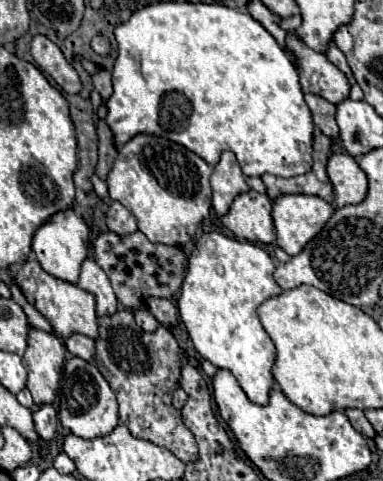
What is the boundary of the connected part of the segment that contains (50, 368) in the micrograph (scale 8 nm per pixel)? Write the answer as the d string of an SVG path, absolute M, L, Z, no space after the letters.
M30 328L24 360L28 366L26 388L34 398L32 412L36 412L42 404L52 404L56 398L64 366L64 342L58 336Z

